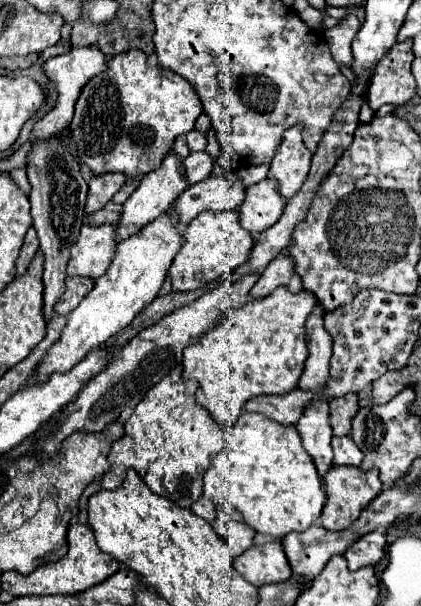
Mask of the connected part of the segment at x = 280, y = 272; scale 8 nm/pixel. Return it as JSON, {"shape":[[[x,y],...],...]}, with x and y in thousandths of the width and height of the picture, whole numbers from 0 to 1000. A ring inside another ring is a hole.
{"shape":[[[677,419],[653,422],[639,432],[639,442],[629,442],[615,465],[596,475],[596,492],[629,492],[663,472],[686,475],[686,482],[720,479],[715,459],[696,446],[696,429],[686,422],[677,422]]]}

